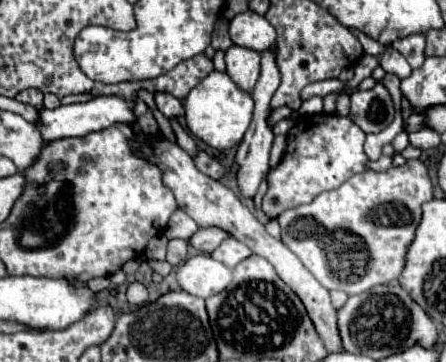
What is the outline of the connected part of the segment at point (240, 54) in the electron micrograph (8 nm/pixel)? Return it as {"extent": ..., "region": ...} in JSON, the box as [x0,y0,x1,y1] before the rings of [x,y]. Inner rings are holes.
{"extent":[226,45,260,93],"region":[[[232,45],[226,51],[226,67],[228,67],[226,73],[232,77],[232,81],[242,91],[252,93],[260,77],[260,53],[240,45]]]}

